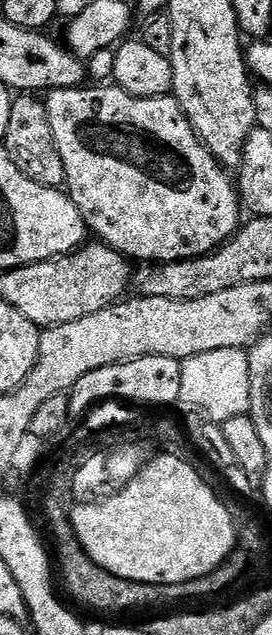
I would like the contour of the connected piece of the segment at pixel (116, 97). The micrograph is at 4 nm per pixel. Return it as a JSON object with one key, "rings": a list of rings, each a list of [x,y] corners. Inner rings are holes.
{"rings":[[[81,85],[79,87],[66,87],[62,91],[49,91],[46,95],[46,106],[48,109],[48,120],[50,121],[50,129],[54,133],[54,145],[58,145],[58,153],[62,157],[62,165],[64,166],[64,178],[66,180],[66,194],[69,199],[74,201],[74,205],[78,209],[78,213],[82,213],[82,217],[84,218],[84,226],[87,228],[89,232],[92,231],[97,240],[103,243],[106,247],[113,247],[113,249],[119,253],[119,255],[123,255],[125,259],[129,261],[137,261],[136,259],[141,259],[141,264],[156,264],[163,265],[166,263],[177,263],[180,259],[196,259],[200,255],[208,255],[212,251],[215,251],[216,248],[220,247],[224,242],[228,240],[232,235],[236,234],[238,228],[241,226],[242,218],[240,219],[240,215],[242,216],[242,208],[240,205],[240,196],[238,194],[237,188],[234,186],[233,180],[232,183],[228,180],[229,172],[225,170],[225,168],[220,166],[219,161],[210,154],[210,152],[206,149],[206,145],[201,141],[201,139],[196,136],[196,130],[190,125],[190,121],[184,115],[183,109],[178,105],[178,101],[171,95],[159,95],[158,97],[154,97],[153,99],[139,99],[138,97],[134,97],[130,93],[126,93],[122,90],[121,87],[115,85],[92,85],[96,87],[88,87],[89,85]]]}

